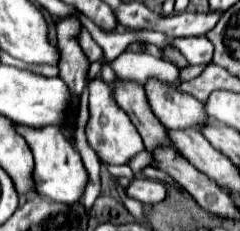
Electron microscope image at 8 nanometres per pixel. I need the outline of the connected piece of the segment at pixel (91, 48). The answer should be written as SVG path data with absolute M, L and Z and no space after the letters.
M85 27L81 29L81 47L85 49L85 55L89 57L91 63L97 61L97 59L101 57L101 49L99 49L99 45L91 39L91 35L89 35L89 31L87 31Z

